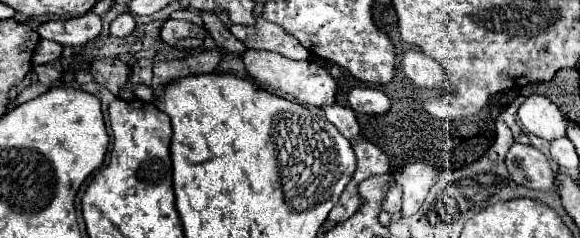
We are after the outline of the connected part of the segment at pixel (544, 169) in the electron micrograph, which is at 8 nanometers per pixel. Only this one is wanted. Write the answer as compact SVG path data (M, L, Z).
M514 143L506 155L506 167L516 179L528 189L552 189L554 187L554 173L550 161L532 145Z

